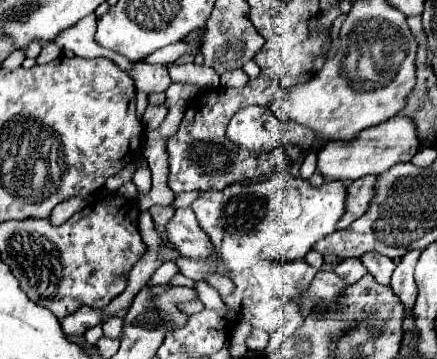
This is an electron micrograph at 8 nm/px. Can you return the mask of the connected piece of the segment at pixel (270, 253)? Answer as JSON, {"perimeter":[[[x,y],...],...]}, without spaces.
{"perimeter":[[[286,172],[274,174],[270,180],[256,182],[256,184],[232,184],[224,190],[210,190],[204,192],[194,202],[194,212],[208,236],[212,238],[216,252],[226,260],[230,278],[236,284],[236,290],[232,296],[224,298],[224,302],[236,310],[237,315],[245,316],[258,304],[258,302],[270,302],[270,300],[284,300],[280,294],[280,288],[274,286],[274,274],[270,274],[270,268],[262,268],[262,260],[280,260],[280,262],[292,262],[296,258],[304,258],[308,250],[328,234],[332,234],[338,226],[338,220],[346,214],[346,200],[348,200],[348,186],[344,182],[324,182],[320,188],[314,188],[308,184],[308,180],[294,178]]]}

